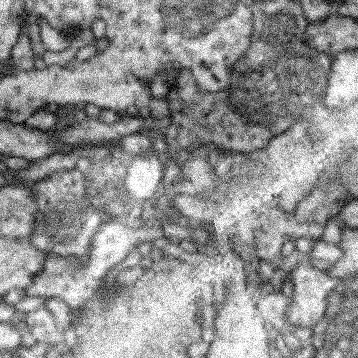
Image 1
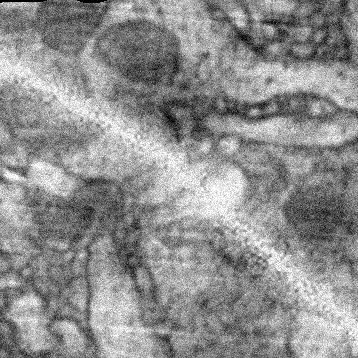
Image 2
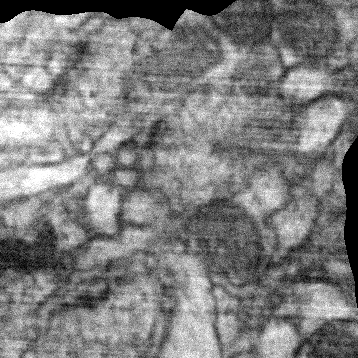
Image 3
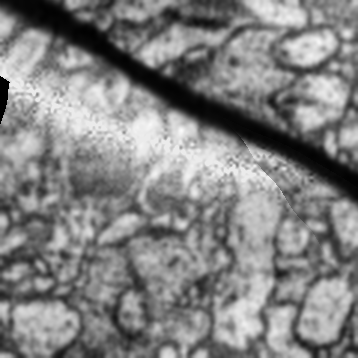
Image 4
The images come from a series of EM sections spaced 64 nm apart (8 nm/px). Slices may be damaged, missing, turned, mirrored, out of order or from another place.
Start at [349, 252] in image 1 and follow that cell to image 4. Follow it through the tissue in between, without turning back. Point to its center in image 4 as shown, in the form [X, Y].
[355, 221]

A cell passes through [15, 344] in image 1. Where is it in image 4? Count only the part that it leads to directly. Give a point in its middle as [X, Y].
[18, 269]

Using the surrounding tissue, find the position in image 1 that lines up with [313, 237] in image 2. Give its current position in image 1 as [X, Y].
[63, 245]

